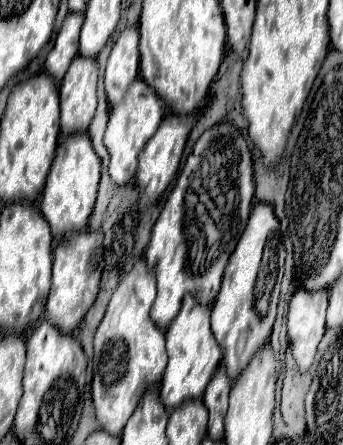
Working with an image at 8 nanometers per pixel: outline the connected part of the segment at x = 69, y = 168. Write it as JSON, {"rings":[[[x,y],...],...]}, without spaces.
{"rings":[[[79,132],[79,136],[67,136],[59,140],[41,200],[41,212],[49,222],[51,232],[57,240],[63,240],[65,232],[83,232],[87,228],[97,198],[99,176],[101,176],[101,160],[91,148],[91,140],[87,138],[85,132]]]}

